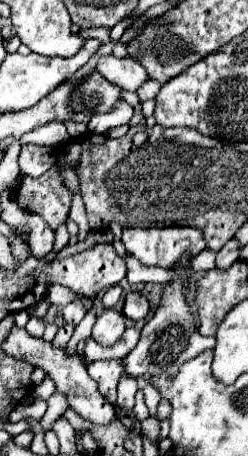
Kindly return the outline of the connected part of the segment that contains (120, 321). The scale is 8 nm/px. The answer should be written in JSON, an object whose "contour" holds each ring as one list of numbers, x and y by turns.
{"contour":[[103,310,103,314,97,316,97,322,93,326,93,338,101,346,113,346,125,330,125,316,117,310]]}

